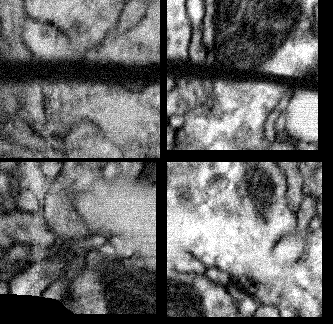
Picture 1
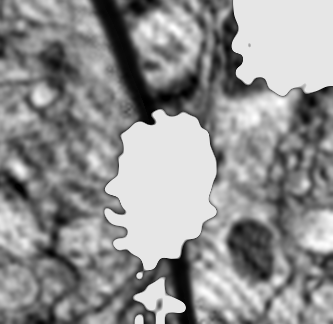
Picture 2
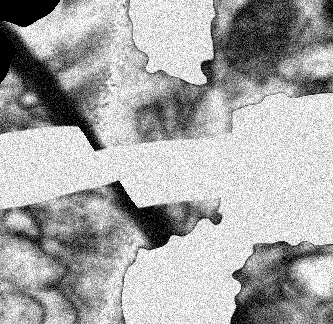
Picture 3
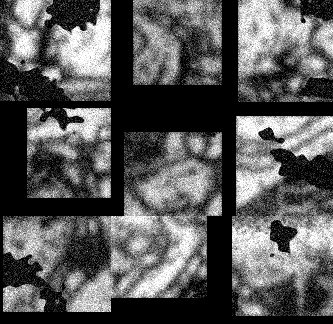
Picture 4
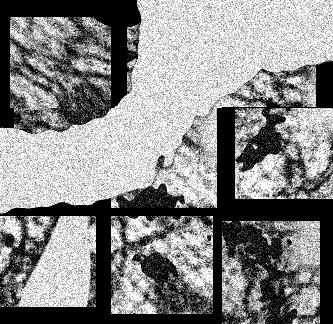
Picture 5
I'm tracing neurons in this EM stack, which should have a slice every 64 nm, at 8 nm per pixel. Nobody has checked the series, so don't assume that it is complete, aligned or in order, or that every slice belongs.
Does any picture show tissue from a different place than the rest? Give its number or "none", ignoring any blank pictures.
5

